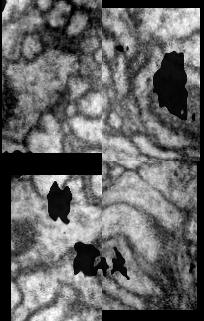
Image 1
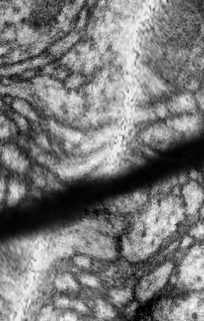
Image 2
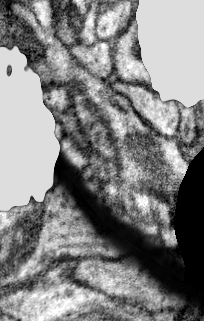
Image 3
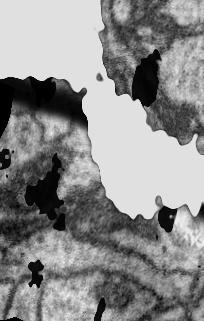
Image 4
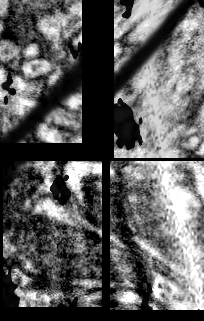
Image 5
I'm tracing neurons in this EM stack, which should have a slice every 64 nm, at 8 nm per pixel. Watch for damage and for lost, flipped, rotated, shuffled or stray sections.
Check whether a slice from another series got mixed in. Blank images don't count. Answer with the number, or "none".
2

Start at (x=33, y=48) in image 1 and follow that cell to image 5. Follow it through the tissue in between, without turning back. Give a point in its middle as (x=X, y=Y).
(x=6, y=52)

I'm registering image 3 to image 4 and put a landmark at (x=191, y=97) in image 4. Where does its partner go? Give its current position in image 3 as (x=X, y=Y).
(x=169, y=137)

